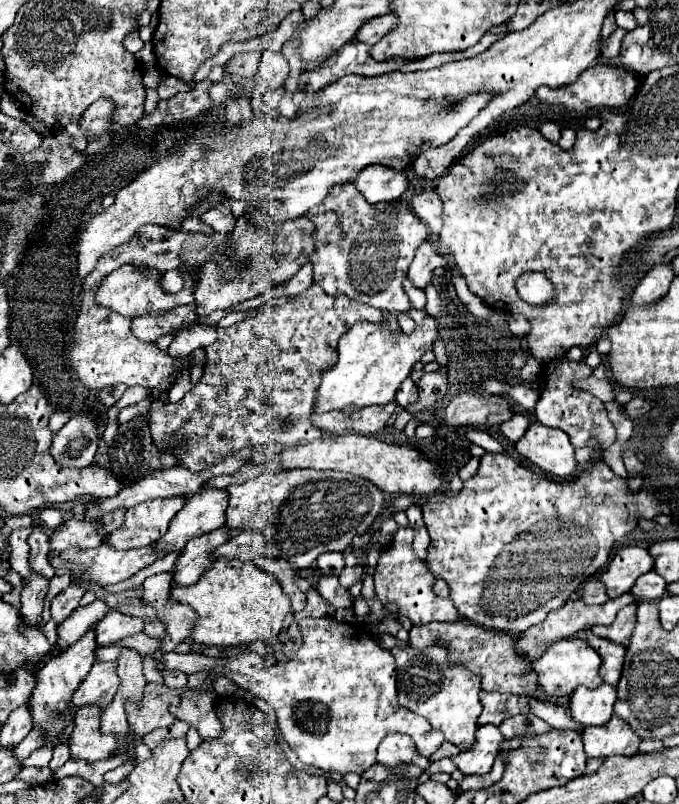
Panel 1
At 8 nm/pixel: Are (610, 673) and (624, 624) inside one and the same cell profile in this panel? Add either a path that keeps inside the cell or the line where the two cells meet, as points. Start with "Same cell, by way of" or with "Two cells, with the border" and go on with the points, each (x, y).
Two cells, with the border (591, 628), (591, 631), (596, 636), (607, 638), (608, 640), (612, 640), (612, 642), (616, 642), (616, 644), (621, 644), (622, 646), (627, 647)

